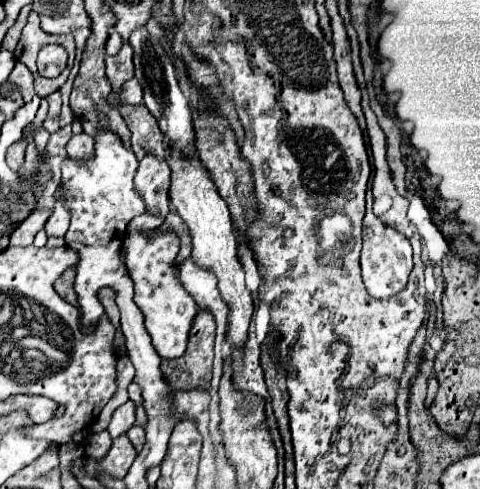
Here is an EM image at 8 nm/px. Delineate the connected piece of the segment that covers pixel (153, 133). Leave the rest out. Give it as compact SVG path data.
M118 104L116 106L122 114L122 118L128 124L128 130L132 132L132 150L142 160L146 152L154 152L160 160L164 160L164 146L162 146L162 132L158 126L158 120L148 112L146 106L130 106L130 104Z

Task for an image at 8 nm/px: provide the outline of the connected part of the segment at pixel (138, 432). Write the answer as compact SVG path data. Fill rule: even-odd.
M132 426L130 432L128 432L128 438L130 438L132 446L136 448L136 452L140 452L142 446L144 446L144 428L142 426Z

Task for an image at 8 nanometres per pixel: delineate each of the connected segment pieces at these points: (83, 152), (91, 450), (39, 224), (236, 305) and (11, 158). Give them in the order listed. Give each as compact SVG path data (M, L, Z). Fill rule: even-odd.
M76 134L68 142L68 156L76 160L86 160L92 156L92 140L88 134Z
M108 430L98 432L98 434L94 434L94 436L90 438L90 442L86 444L86 456L88 456L88 458L94 458L94 460L98 462L98 460L102 460L102 456L108 454L110 446L112 446L112 438L110 438Z
M36 208L10 236L10 244L12 246L30 246L34 242L34 236L44 228L46 220L50 218L50 210L48 208Z
M168 148L168 164L172 170L170 176L170 204L172 208L182 216L182 220L190 228L192 236L192 258L198 262L198 266L210 268L218 276L218 288L222 292L224 302L228 304L228 330L226 330L226 342L234 348L242 348L246 342L246 332L250 318L254 314L252 296L246 290L244 284L244 268L238 258L238 242L232 230L232 220L226 202L218 194L216 184L210 178L210 172L202 166L198 158L184 158L174 148Z
M22 138L22 140L14 142L14 144L8 148L8 152L6 152L6 162L8 162L8 166L10 166L14 172L18 172L18 168L22 166L26 146L28 146L28 142Z

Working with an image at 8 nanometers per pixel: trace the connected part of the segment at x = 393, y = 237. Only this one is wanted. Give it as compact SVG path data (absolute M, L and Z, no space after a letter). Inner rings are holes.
M372 192L366 194L366 216L362 220L362 240L364 244L362 244L360 264L362 264L362 278L368 294L374 298L390 298L400 290L404 290L408 276L412 272L412 248L404 234L400 234L398 230L386 228L372 212Z

